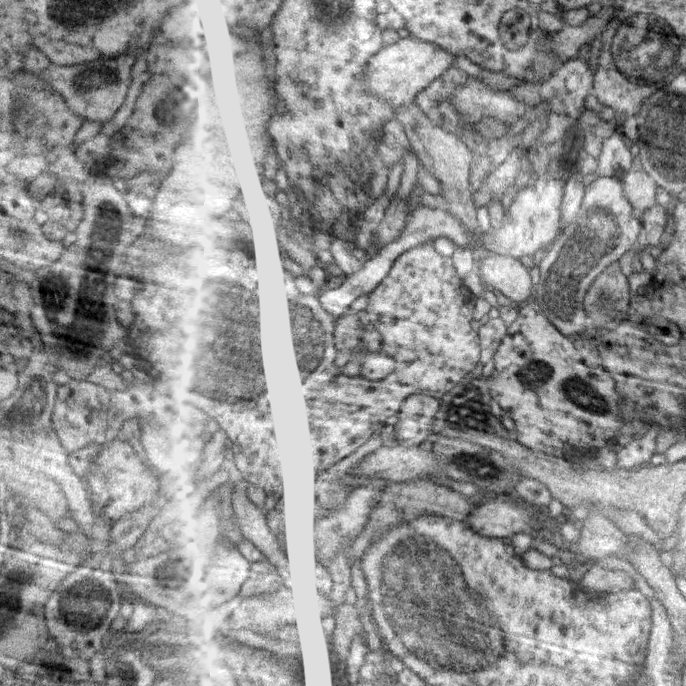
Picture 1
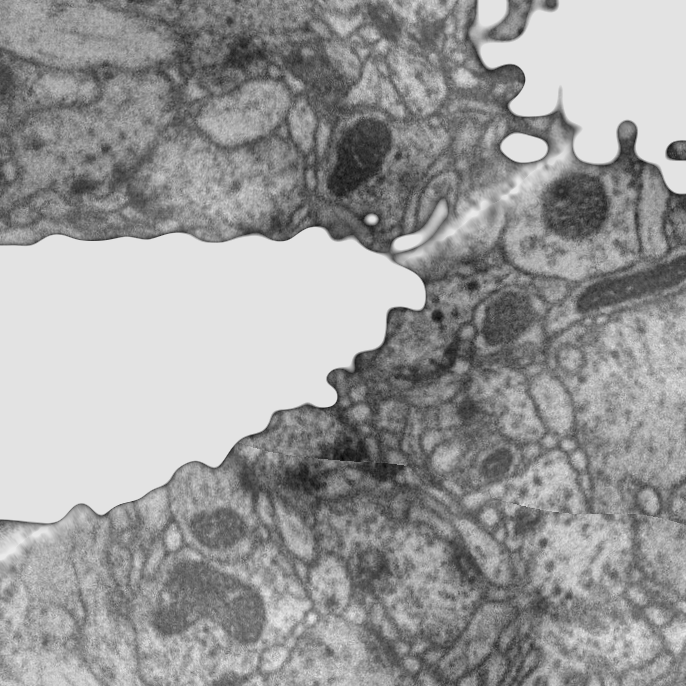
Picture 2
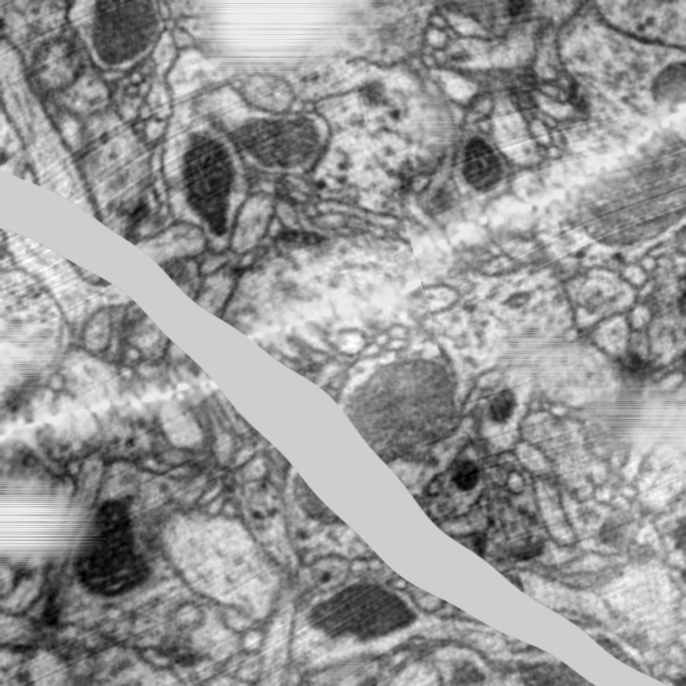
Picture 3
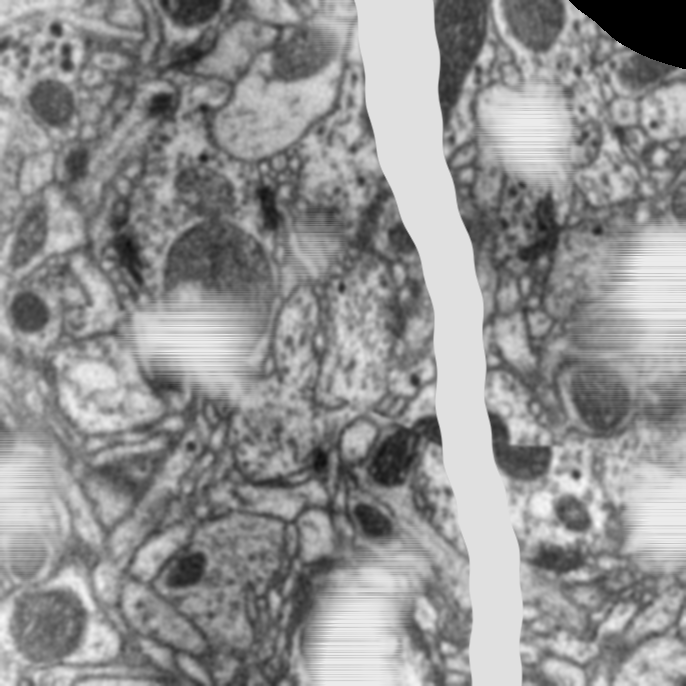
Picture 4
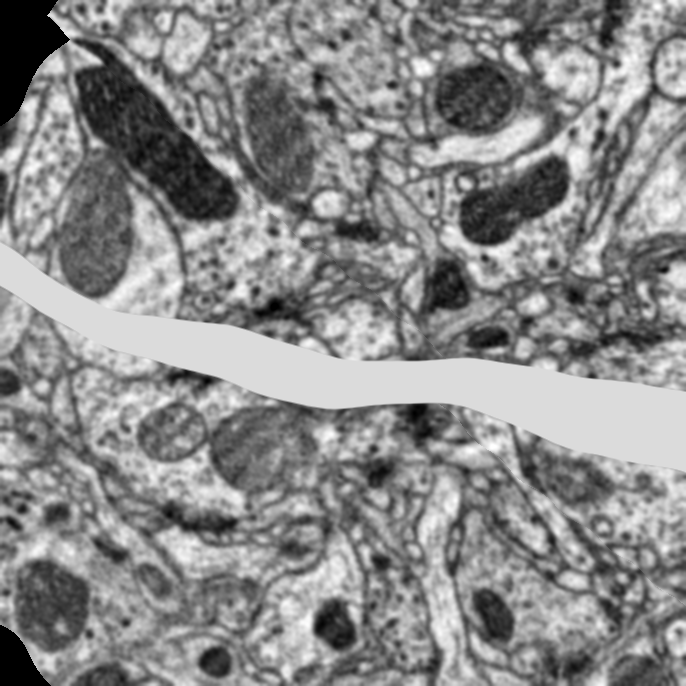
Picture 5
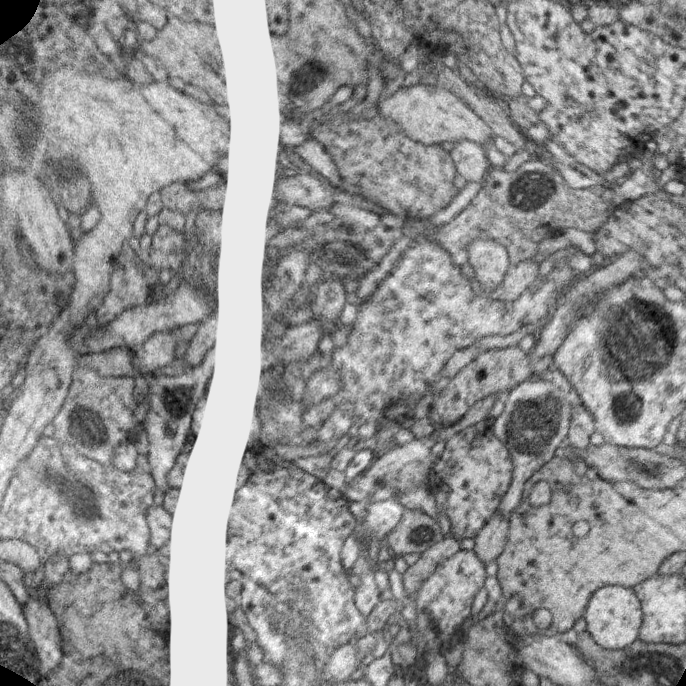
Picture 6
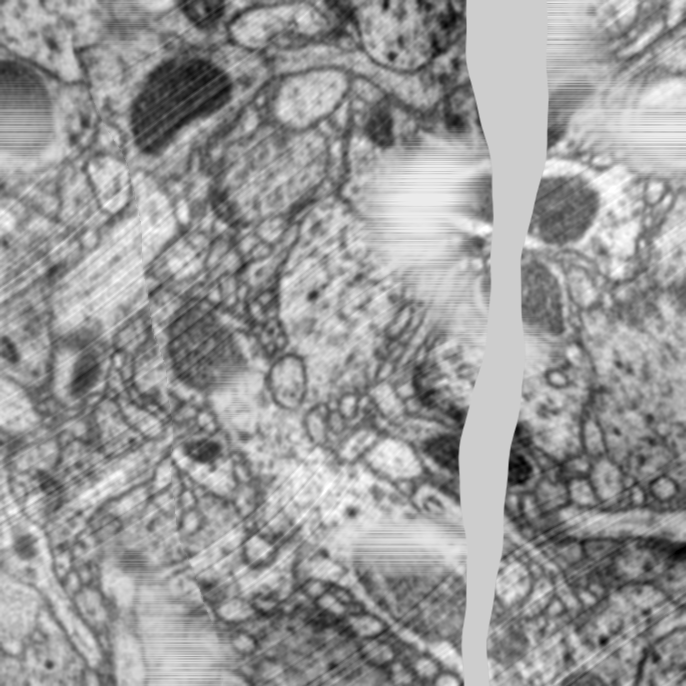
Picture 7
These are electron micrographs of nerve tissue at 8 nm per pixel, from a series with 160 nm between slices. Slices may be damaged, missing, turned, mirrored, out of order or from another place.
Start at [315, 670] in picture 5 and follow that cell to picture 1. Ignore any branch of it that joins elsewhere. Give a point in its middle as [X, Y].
[119, 480]

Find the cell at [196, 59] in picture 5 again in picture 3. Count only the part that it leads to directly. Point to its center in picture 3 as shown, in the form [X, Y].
[94, 380]

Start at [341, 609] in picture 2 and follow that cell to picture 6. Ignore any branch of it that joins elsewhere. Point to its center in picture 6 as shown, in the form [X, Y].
[161, 524]

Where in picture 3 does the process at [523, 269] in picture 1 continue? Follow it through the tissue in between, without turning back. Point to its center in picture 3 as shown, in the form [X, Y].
[253, 214]

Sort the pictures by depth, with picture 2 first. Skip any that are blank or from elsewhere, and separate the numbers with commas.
2, 6, 7, 3, 1, 4, 5

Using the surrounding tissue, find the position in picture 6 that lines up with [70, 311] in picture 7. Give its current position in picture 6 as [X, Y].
[126, 133]

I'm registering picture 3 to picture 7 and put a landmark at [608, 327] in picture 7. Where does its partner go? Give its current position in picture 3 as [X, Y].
[302, 79]

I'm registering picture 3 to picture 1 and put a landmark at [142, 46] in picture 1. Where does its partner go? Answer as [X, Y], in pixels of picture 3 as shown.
[36, 613]

